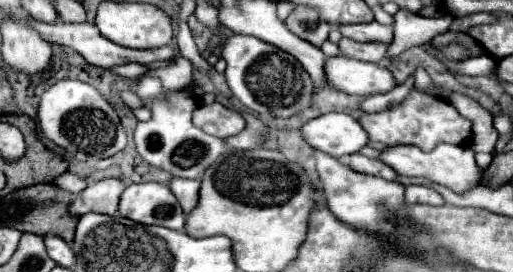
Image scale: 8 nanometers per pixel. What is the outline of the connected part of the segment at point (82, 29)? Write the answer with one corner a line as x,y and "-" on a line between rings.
31,21
29,23
47,43
51,45
63,45
63,47
69,47
73,51
77,51
79,55
85,57
87,63
93,63
97,67
111,67
111,65
117,65
117,63
127,63
127,61
135,61
135,63
153,63
153,61
167,61
167,59
173,59
177,53
171,45
167,47
161,47
161,49
129,49
129,47
121,47
113,41
109,41
107,37
103,37
99,33
99,29
93,25
93,23
81,23
81,25
65,25
65,23
53,23
53,25
47,25
47,23
41,23
41,21

